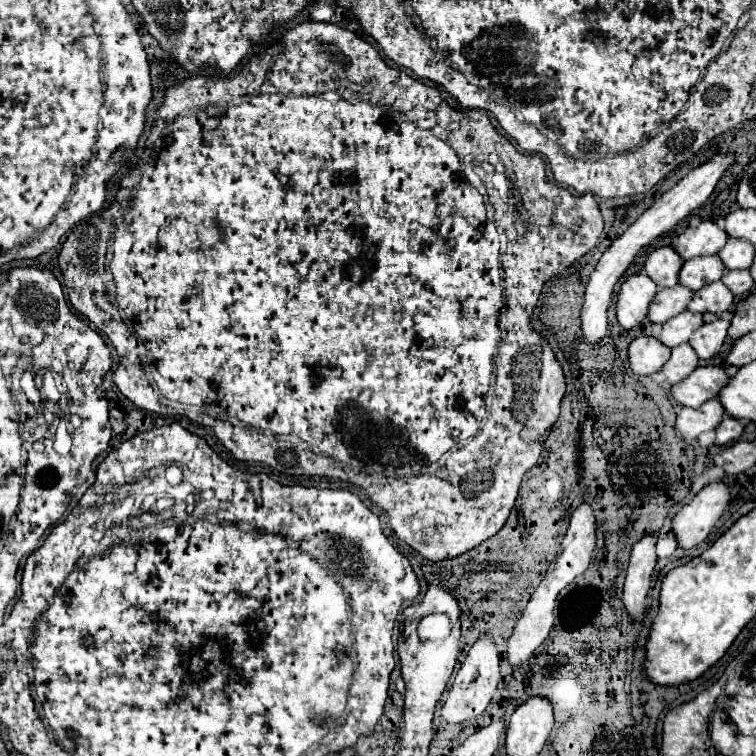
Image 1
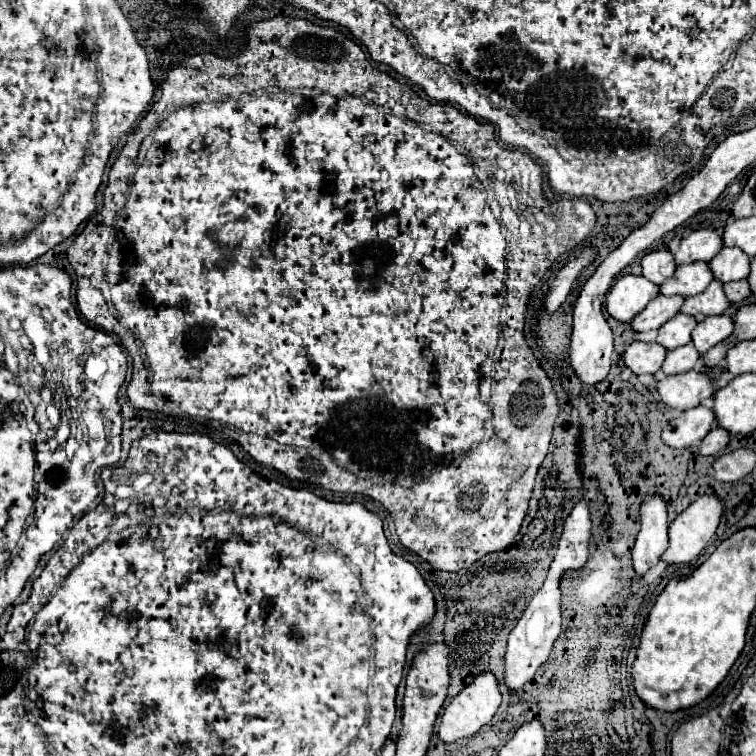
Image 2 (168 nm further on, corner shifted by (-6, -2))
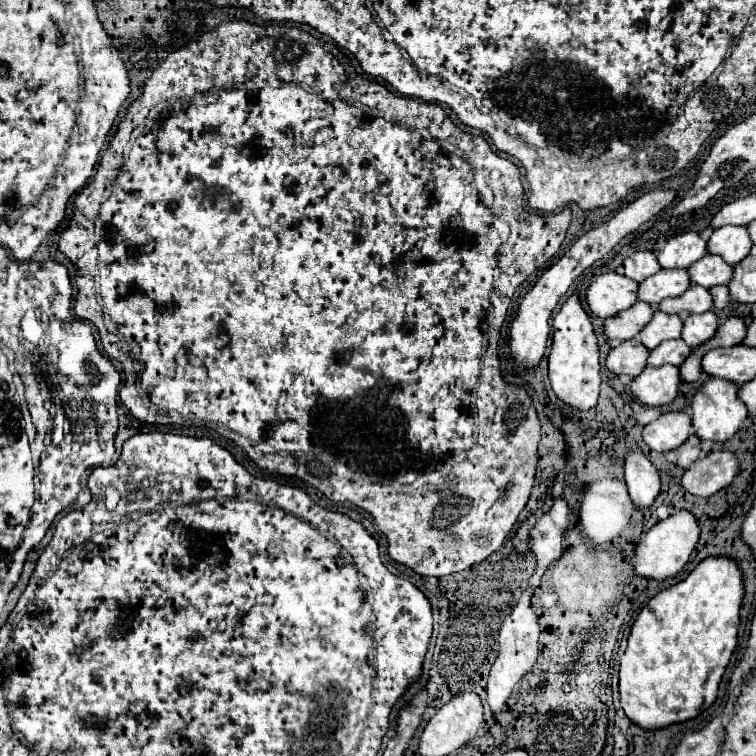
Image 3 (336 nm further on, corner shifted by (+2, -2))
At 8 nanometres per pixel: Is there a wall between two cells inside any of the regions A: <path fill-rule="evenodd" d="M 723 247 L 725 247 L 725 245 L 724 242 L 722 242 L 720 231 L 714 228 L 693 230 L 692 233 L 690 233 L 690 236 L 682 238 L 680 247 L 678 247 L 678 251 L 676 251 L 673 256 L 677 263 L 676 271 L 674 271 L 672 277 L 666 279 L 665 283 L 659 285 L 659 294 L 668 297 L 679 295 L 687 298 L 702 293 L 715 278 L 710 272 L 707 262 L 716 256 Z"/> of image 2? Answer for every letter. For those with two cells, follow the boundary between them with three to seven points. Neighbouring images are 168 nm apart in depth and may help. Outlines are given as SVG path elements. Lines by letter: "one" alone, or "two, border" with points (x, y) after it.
A: two, border (706, 262), (696, 260), (677, 265)

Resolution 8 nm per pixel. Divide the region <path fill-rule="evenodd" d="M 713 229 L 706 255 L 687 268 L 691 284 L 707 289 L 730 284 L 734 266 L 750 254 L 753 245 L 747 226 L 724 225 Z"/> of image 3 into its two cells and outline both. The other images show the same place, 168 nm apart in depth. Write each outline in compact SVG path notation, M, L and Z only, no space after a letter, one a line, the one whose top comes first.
M724 225L713 229L707 242L707 253L720 255L733 266L750 254L753 243L747 226Z
M707 253L698 262L687 268L691 284L711 289L718 285L730 284L734 276L734 266L730 265L720 255Z

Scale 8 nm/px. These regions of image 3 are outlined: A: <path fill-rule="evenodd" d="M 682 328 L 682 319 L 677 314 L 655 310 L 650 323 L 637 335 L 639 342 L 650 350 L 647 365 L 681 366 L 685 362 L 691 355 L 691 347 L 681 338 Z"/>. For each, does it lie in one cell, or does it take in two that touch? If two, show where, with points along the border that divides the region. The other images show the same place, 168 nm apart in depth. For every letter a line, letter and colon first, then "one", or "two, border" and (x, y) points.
A: two, border (680, 338), (662, 341), (650, 351)

